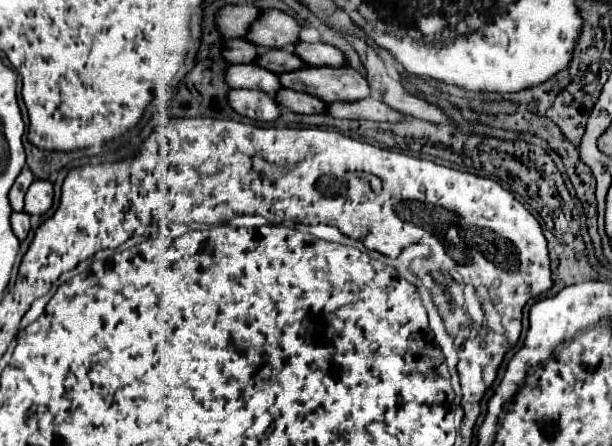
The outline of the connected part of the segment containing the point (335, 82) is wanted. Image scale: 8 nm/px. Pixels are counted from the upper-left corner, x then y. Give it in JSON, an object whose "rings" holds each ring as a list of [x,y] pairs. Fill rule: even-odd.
{"rings":[[[302,66],[294,72],[282,72],[278,74],[280,84],[284,88],[296,90],[296,92],[306,92],[310,96],[316,96],[324,102],[354,102],[360,98],[370,96],[368,90],[368,82],[364,76],[360,76],[356,70],[348,68],[348,66],[340,66],[340,68],[332,68],[332,66]]]}

